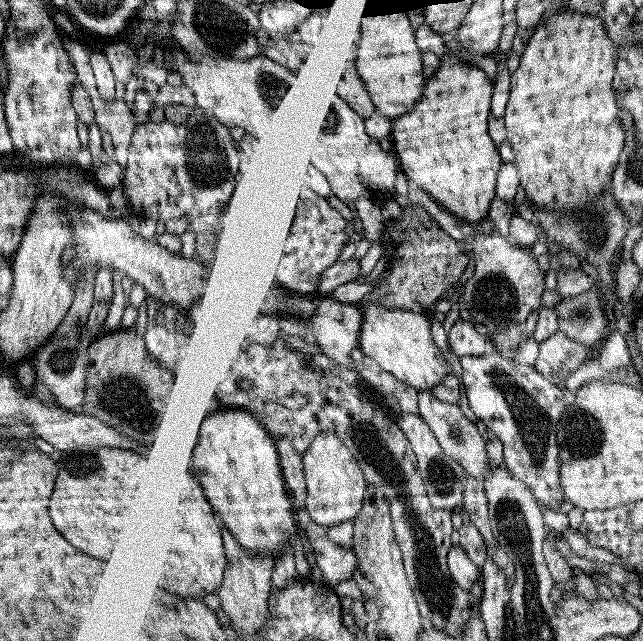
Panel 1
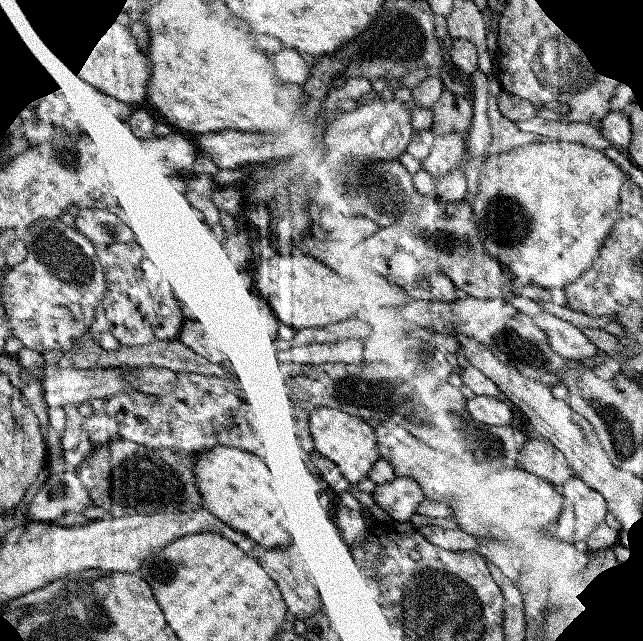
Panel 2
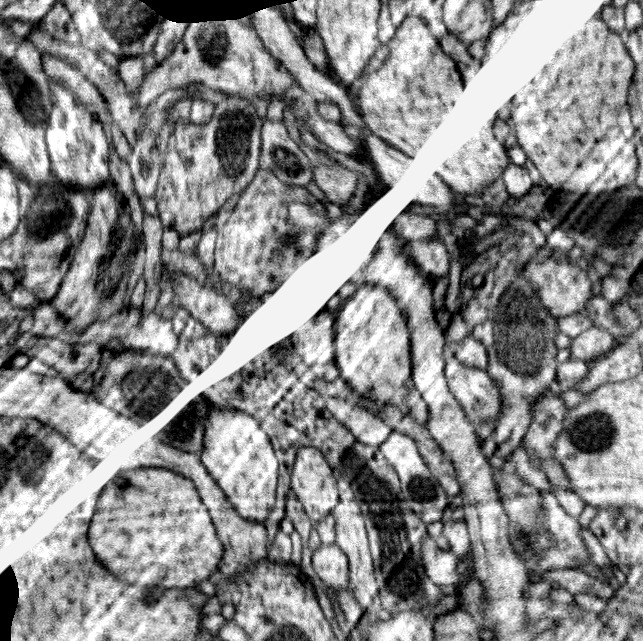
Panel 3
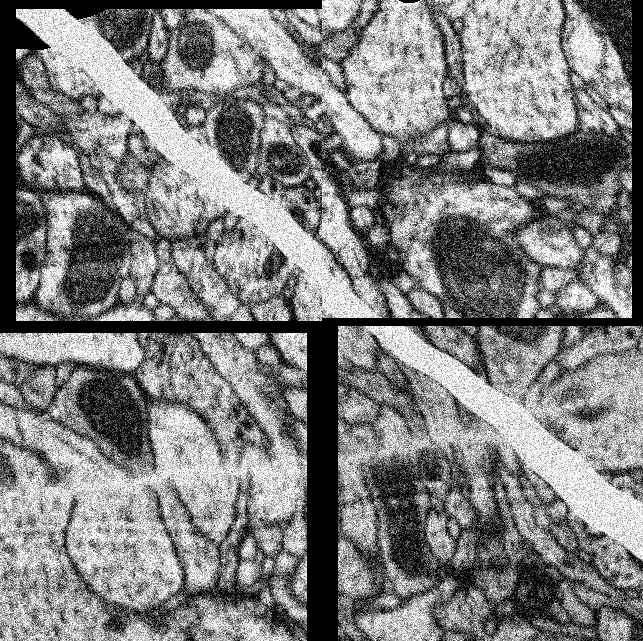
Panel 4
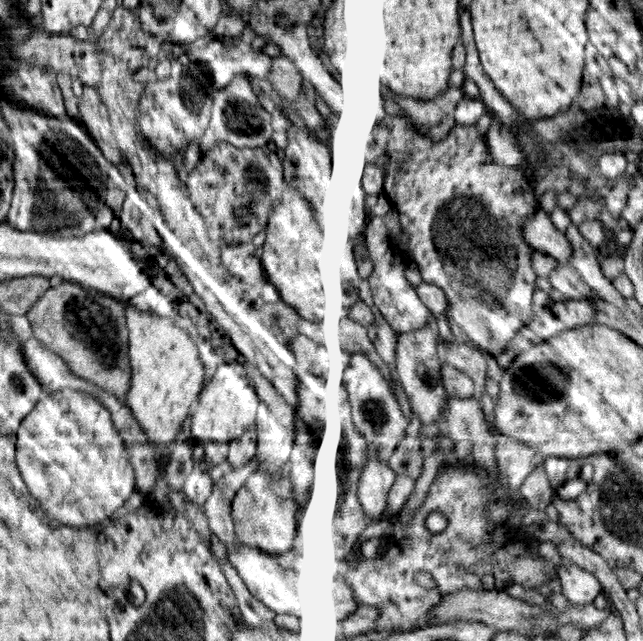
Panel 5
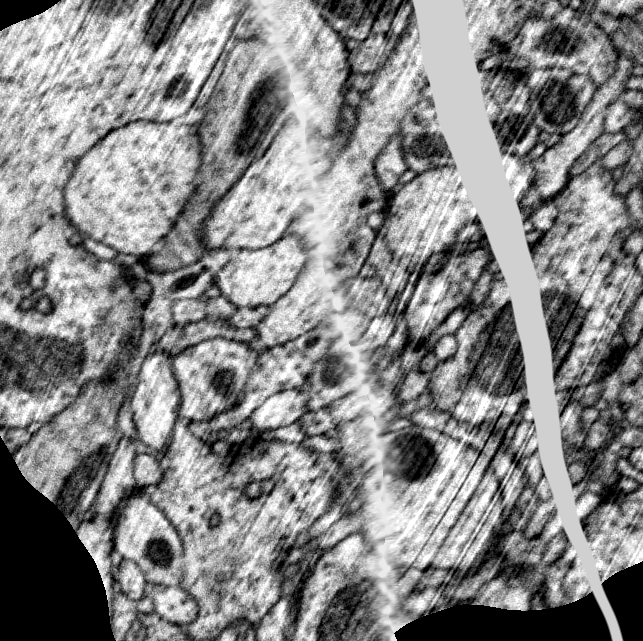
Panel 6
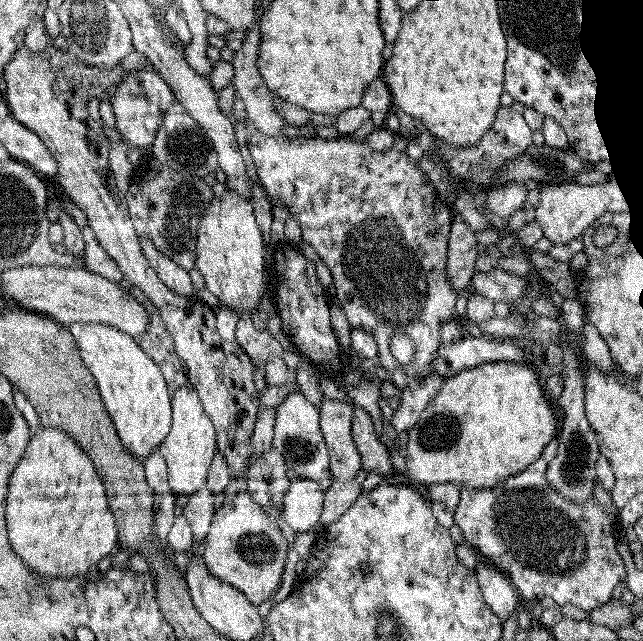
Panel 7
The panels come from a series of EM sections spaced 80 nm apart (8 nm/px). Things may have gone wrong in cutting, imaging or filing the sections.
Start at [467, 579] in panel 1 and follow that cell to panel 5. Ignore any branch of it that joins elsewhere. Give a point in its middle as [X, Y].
[377, 479]

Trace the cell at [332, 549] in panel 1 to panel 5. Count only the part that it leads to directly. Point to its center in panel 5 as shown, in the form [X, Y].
[263, 511]

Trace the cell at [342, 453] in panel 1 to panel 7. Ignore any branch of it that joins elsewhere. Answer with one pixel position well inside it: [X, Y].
[190, 448]

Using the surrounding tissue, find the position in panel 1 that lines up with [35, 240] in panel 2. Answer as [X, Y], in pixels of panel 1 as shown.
[196, 118]

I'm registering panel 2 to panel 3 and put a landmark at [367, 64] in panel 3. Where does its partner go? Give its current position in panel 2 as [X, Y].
[130, 66]

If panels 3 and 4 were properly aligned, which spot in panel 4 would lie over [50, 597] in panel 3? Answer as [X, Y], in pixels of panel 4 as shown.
[33, 607]

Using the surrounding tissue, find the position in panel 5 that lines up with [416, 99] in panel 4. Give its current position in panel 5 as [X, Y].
[428, 70]

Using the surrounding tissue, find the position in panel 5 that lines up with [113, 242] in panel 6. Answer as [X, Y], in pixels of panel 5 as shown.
[115, 503]

